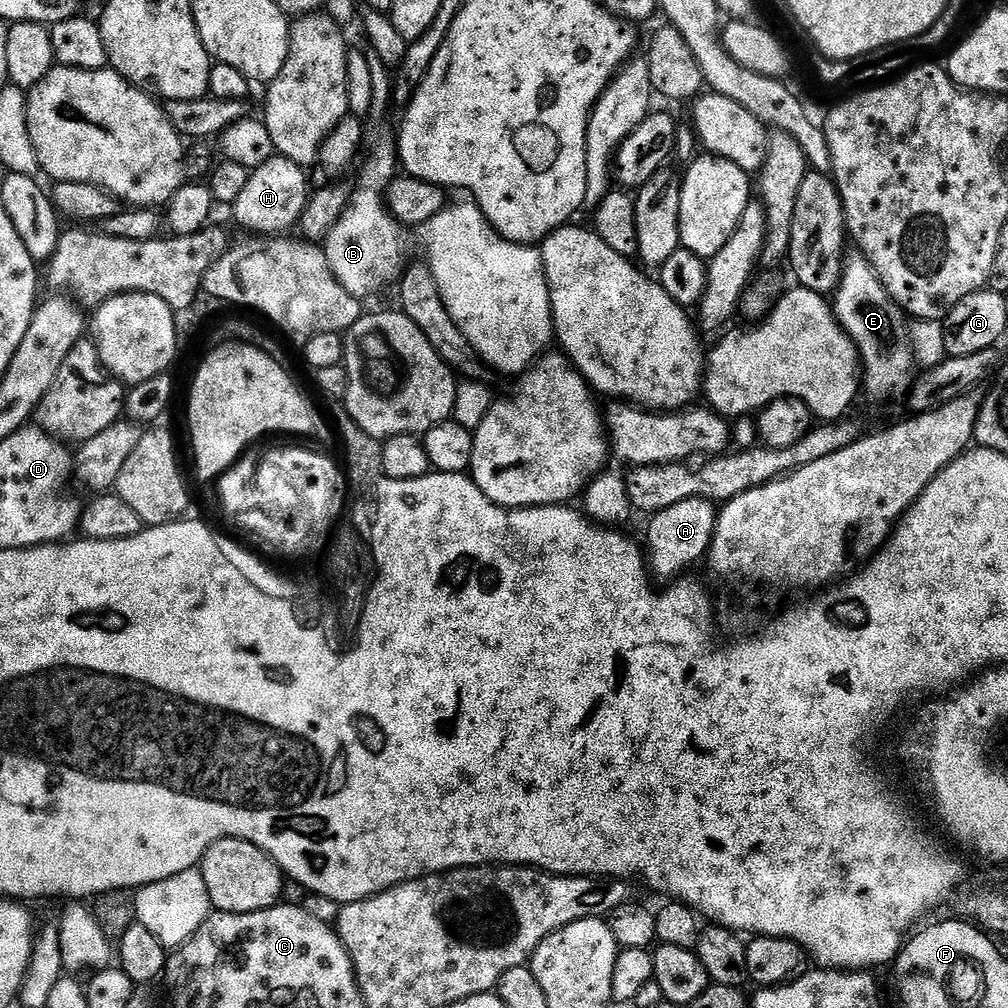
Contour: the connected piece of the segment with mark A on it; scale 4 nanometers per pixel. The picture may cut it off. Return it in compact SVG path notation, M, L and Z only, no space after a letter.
M690 497L683 499L682 502L675 503L674 506L667 507L655 513L649 520L648 526L648 544L646 543L646 554L651 573L663 582L670 582L677 579L686 568L691 569L699 559L702 560L708 549L711 547L713 532L716 529L716 517L718 515L717 505L709 498Z

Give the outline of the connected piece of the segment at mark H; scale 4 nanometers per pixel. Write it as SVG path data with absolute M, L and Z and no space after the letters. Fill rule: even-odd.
M274 154L262 166L251 169L246 186L241 194L237 196L234 203L236 210L236 220L244 228L249 228L249 233L264 234L260 232L274 232L270 234L284 234L287 228L295 229L300 223L301 216L304 215L304 208L310 199L310 182L304 178L305 169L301 165L290 162L286 157Z

